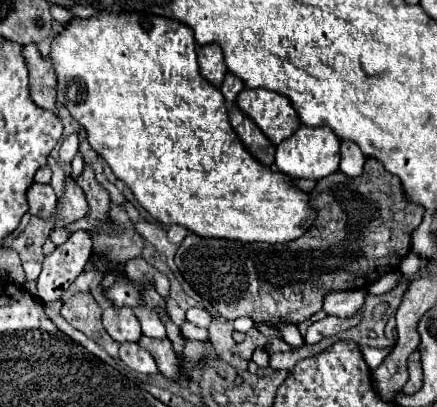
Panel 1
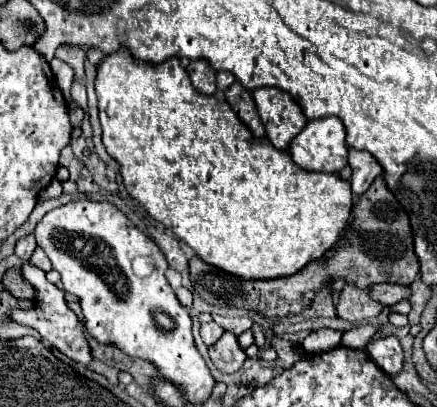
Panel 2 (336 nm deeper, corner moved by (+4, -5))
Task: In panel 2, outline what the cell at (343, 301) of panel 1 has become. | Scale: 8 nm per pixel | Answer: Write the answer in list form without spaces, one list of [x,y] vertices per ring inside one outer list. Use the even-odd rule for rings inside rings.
[[[380,283],[376,287],[370,287],[370,297],[382,305],[394,305],[400,299],[410,297],[410,287],[406,285],[390,285],[390,283]]]

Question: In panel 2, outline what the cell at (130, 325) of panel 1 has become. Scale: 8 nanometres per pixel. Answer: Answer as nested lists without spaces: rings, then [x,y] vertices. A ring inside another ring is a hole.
[[[28,235],[24,239],[18,241],[16,245],[16,255],[22,259],[22,275],[24,279],[34,287],[36,291],[36,297],[34,297],[34,305],[30,309],[12,309],[8,313],[8,317],[14,323],[20,323],[20,325],[28,325],[28,327],[34,327],[42,339],[48,339],[48,343],[56,349],[60,349],[66,357],[82,363],[82,365],[88,365],[92,361],[92,349],[88,345],[88,339],[86,339],[86,329],[84,329],[84,323],[74,315],[74,311],[66,305],[66,299],[64,299],[64,293],[60,293],[60,289],[56,285],[52,285],[48,279],[46,279],[46,273],[38,267],[34,267],[30,263],[30,257],[36,249],[36,241],[34,241],[34,235]]]

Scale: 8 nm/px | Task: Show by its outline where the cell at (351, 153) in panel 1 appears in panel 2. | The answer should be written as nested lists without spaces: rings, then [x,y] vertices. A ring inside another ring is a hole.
[[[350,149],[348,165],[352,167],[352,179],[350,179],[350,183],[352,183],[352,191],[356,195],[364,193],[370,187],[370,183],[382,173],[380,163],[368,151]]]

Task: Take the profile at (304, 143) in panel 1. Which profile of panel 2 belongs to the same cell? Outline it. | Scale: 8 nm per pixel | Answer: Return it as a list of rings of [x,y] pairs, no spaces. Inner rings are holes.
[[[338,117],[308,121],[292,139],[288,153],[292,161],[306,171],[338,173],[348,163],[348,145],[344,137],[346,131]]]

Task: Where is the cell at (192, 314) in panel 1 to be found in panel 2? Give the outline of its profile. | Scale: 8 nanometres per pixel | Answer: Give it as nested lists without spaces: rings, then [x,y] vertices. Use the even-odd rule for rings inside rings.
[[[214,321],[202,323],[202,327],[200,327],[200,337],[202,337],[202,341],[204,341],[206,345],[216,343],[216,339],[218,339],[222,333],[224,333],[224,329],[222,329],[218,323],[214,323]]]

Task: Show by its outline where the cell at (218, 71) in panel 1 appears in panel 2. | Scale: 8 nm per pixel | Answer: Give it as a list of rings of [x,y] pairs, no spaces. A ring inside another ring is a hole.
[[[194,59],[190,61],[190,65],[186,67],[192,85],[204,93],[204,95],[212,95],[216,93],[216,71],[212,69],[212,65],[206,59]]]

